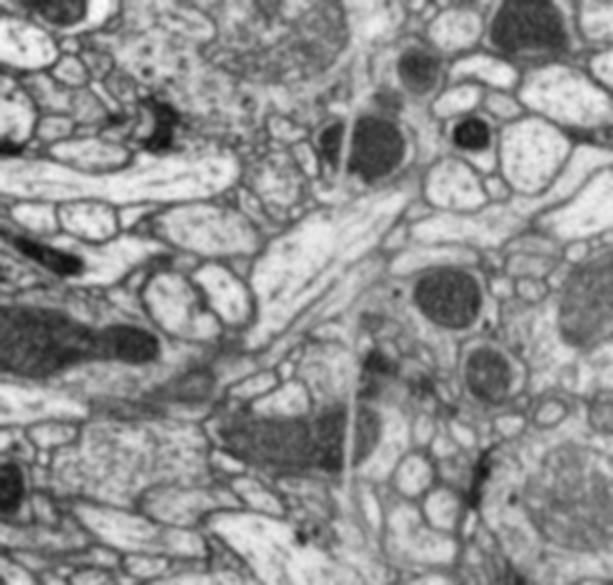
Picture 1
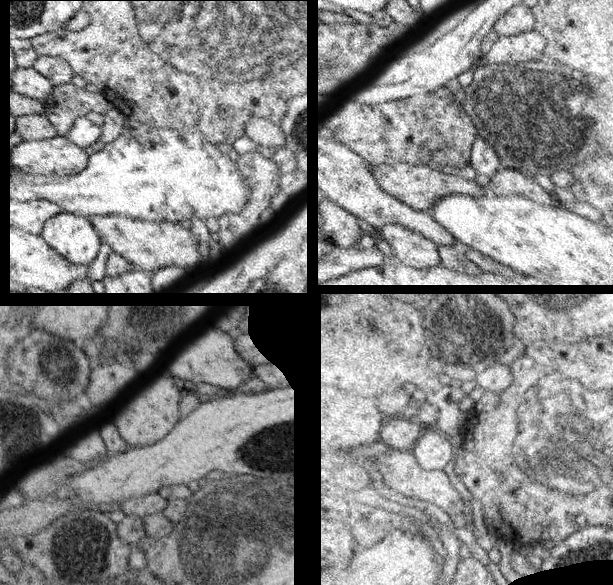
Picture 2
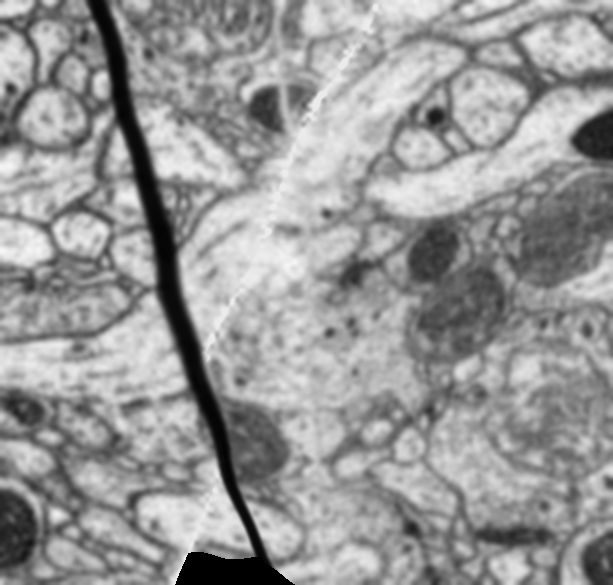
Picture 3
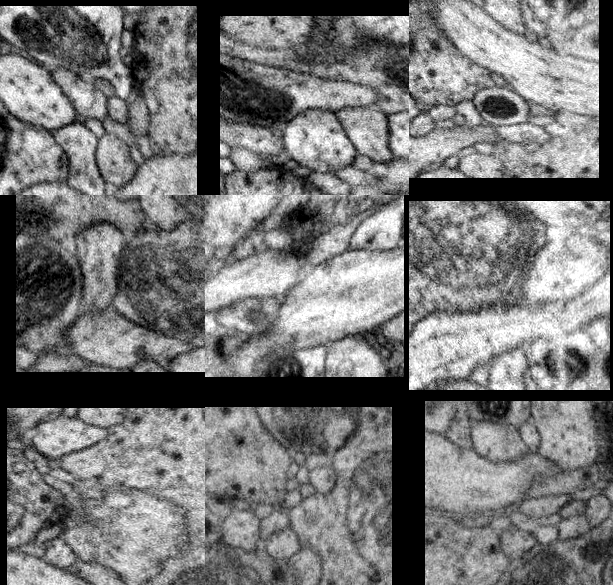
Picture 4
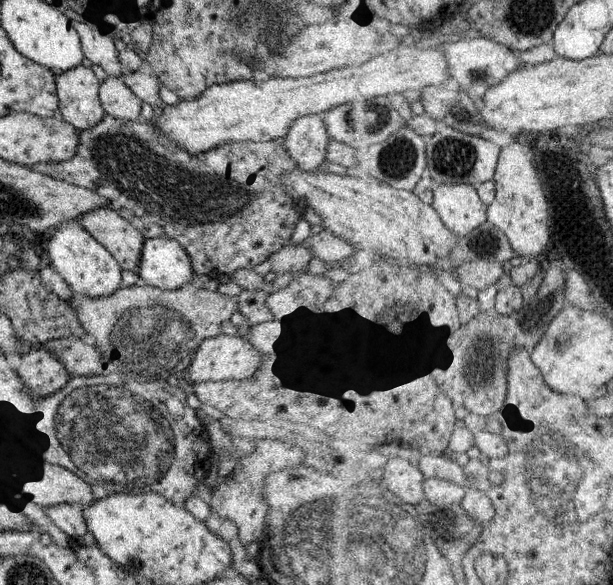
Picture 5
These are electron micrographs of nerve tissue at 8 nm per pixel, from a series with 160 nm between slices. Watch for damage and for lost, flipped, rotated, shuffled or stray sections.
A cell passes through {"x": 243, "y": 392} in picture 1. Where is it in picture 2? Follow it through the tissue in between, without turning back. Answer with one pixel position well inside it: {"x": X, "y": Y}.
{"x": 518, "y": 19}

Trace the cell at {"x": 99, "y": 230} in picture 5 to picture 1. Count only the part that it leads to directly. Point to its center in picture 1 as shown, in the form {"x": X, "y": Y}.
{"x": 171, "y": 302}

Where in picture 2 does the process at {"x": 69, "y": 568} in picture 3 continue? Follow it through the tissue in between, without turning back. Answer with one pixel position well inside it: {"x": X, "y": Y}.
{"x": 339, "y": 226}

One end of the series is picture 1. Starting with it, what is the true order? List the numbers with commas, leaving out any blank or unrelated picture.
1, 2, 3, 4, 5

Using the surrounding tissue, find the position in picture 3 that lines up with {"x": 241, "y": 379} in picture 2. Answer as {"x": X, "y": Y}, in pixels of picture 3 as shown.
{"x": 597, "y": 62}

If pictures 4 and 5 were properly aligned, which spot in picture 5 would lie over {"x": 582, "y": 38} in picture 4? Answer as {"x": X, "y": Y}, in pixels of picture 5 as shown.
{"x": 383, "y": 158}

